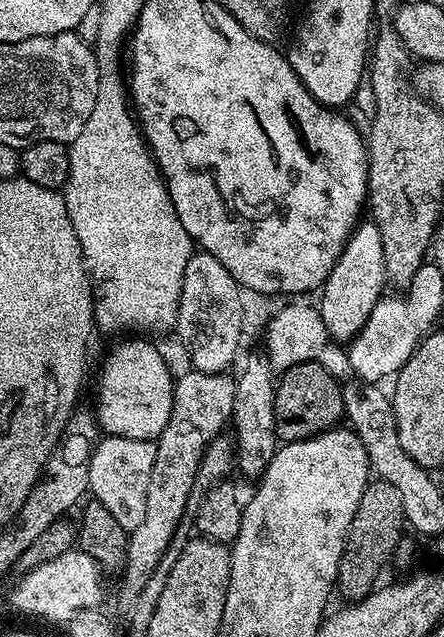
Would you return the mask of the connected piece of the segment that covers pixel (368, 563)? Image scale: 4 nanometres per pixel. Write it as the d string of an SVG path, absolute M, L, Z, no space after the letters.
M379 479L369 480L362 491L362 503L358 503L356 518L348 532L336 576L335 588L345 597L345 602L361 601L377 588L379 581L376 580L384 564L393 560L396 546L402 540L400 532L403 529L406 529L406 522L402 511L402 495L398 495L398 490L391 483Z

